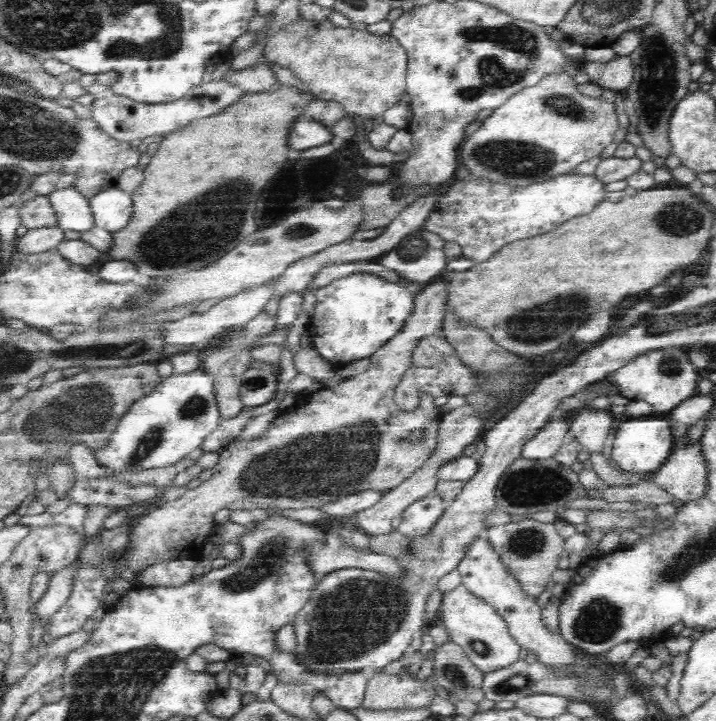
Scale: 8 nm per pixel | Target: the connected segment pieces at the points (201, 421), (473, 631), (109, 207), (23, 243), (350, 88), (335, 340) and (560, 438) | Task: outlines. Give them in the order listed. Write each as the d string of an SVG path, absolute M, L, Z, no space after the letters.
M200 368L185 374L174 372L172 376L163 379L151 393L147 393L147 396L134 401L134 405L119 420L116 429L111 433L103 448L93 452L96 463L104 470L104 476L173 467L174 464L183 460L186 454L201 448L202 442L216 431L221 420L214 385L212 376Z
M460 584L443 593L439 610L440 615L436 622L444 625L449 639L463 648L465 655L480 672L487 673L506 668L521 659L521 648L507 631L504 619L495 608L486 604L485 600L468 592L464 585Z
M120 187L103 189L89 201L95 225L108 231L118 232L131 219L132 195Z
M58 226L52 228L36 228L27 230L23 237L19 237L14 250L22 255L42 254L57 246L64 240L63 230Z
M300 15L297 20L269 36L265 42L265 54L269 63L292 71L294 76L308 86L316 99L336 101L347 114L374 119L388 108L398 104L406 93L408 56L404 47L390 35L376 36L366 30L351 27L336 27L328 19L306 20Z
M357 272L337 278L315 292L315 307L307 336L314 350L336 367L368 358L394 338L414 308L414 292L376 274Z
M552 418L526 445L521 452L521 459L542 461L553 458L558 448L566 442L570 424L563 419Z

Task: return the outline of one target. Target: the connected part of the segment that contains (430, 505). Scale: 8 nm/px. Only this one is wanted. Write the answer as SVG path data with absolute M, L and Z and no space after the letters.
M433 492L408 505L402 514L403 519L397 532L410 540L430 534L434 524L445 511L442 501L441 496Z

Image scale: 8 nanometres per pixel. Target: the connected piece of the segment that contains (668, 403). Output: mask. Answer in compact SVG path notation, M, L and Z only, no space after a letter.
M680 348L649 349L627 361L622 368L611 374L609 380L617 392L629 401L642 400L654 407L656 413L674 410L684 400L695 397L698 386L698 370Z

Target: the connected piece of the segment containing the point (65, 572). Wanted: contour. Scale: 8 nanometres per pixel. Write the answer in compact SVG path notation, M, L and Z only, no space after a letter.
M78 561L69 564L60 570L57 570L49 580L48 588L45 595L42 596L39 615L42 626L42 632L51 616L68 600L70 596L70 588L72 588L72 580L74 574L78 572Z

